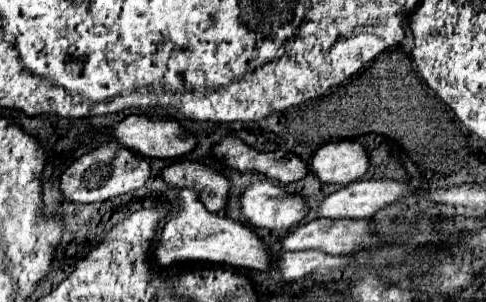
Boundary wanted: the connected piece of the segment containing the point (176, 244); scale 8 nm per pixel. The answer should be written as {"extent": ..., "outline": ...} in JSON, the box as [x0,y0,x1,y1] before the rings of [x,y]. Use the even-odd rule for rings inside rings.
{"extent":[152,188,270,270],"outline":[[[188,188],[178,192],[178,212],[160,230],[160,240],[152,256],[156,266],[164,270],[180,262],[210,262],[210,264],[226,264],[234,268],[254,268],[254,270],[270,268],[270,256],[266,244],[252,232],[250,226],[208,212],[206,208],[202,208],[198,194],[194,194]]]}

